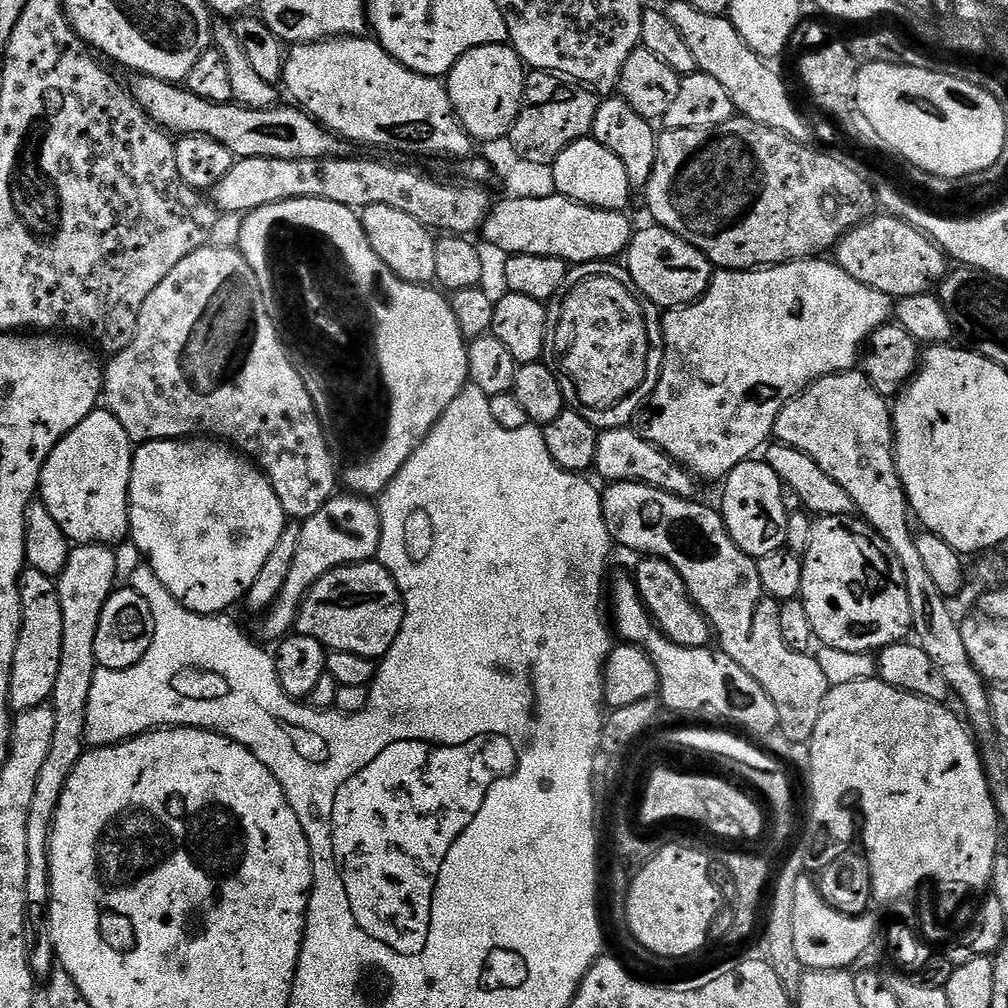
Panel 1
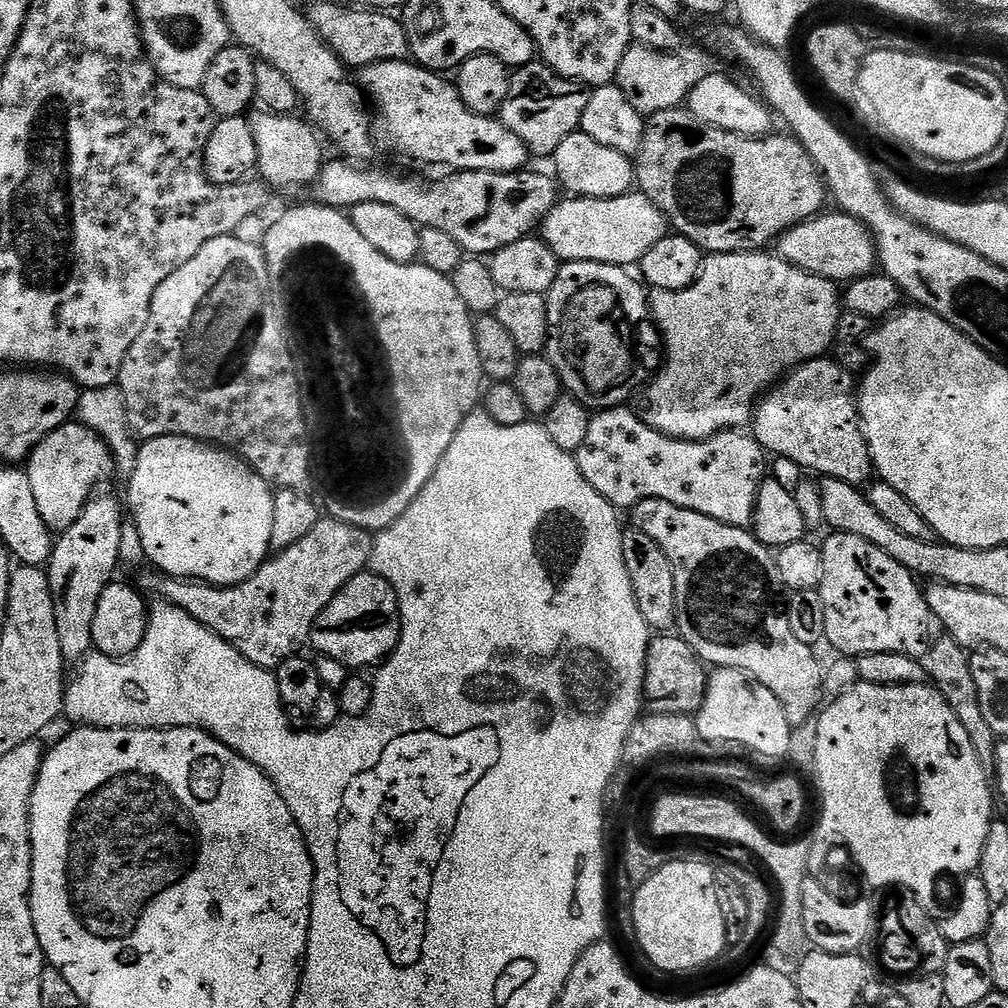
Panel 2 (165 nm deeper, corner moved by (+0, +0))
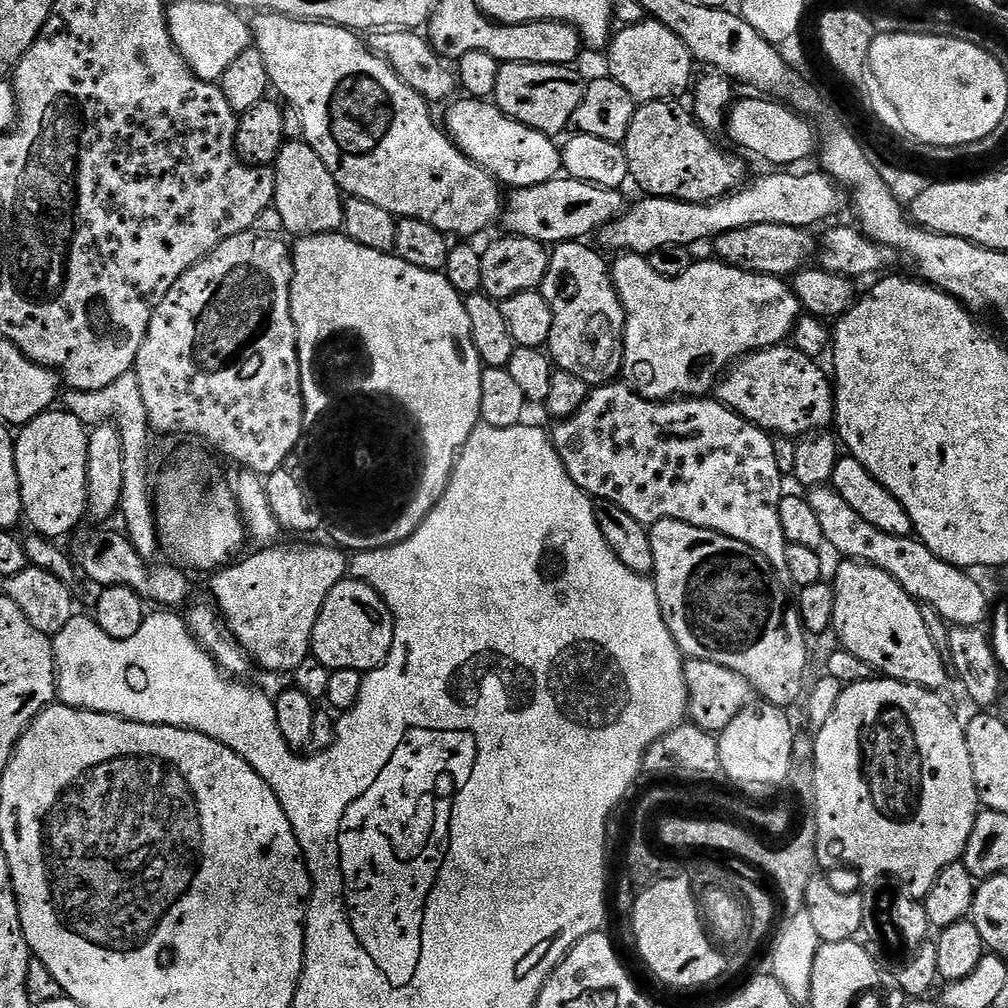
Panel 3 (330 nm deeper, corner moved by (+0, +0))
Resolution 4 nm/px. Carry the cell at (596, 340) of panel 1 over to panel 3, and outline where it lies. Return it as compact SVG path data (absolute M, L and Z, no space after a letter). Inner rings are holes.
M584 242L558 244L548 257L548 273L542 285L546 302L554 314L554 326L546 345L550 359L559 371L569 372L590 386L611 384L621 375L624 366L624 303L612 284L609 261L603 260Z

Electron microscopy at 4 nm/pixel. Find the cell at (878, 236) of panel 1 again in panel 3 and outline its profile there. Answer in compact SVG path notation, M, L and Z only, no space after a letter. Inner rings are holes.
M750 225L744 229L730 230L714 240L715 259L722 260L732 268L745 268L747 272L761 272L763 276L791 277L801 271L814 256L814 236L807 227L790 225Z

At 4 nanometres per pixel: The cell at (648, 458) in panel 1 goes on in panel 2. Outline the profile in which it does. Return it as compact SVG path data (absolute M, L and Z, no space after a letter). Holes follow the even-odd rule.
M628 406L597 411L582 446L578 446L574 455L578 470L582 470L582 478L586 478L586 482L590 482L590 486L594 486L594 490L618 510L630 510L646 498L658 498L735 528L751 529L758 490L766 478L766 453L756 437L747 431L719 432L705 440L679 440L646 426L646 422L642 422L642 418Z

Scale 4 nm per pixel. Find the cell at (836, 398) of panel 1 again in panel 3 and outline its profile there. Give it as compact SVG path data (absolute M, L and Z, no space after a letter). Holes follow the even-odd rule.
M787 343L777 344L775 348L762 348L759 352L750 352L736 361L721 375L714 388L715 399L732 412L758 425L769 434L779 434L791 438L807 438L833 423L836 411L834 384L829 373L819 368L813 357L802 354Z

